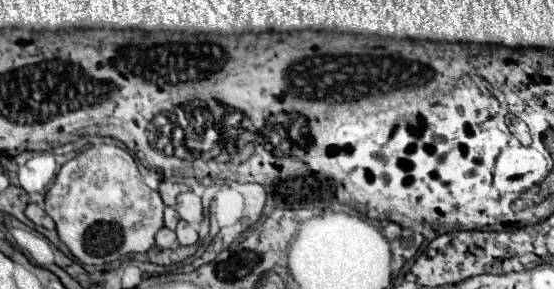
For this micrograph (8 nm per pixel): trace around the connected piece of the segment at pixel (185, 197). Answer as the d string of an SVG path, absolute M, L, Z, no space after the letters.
M183 192L177 196L177 204L175 210L179 212L179 216L189 222L189 224L199 224L203 218L203 208L201 208L201 198L193 192Z

